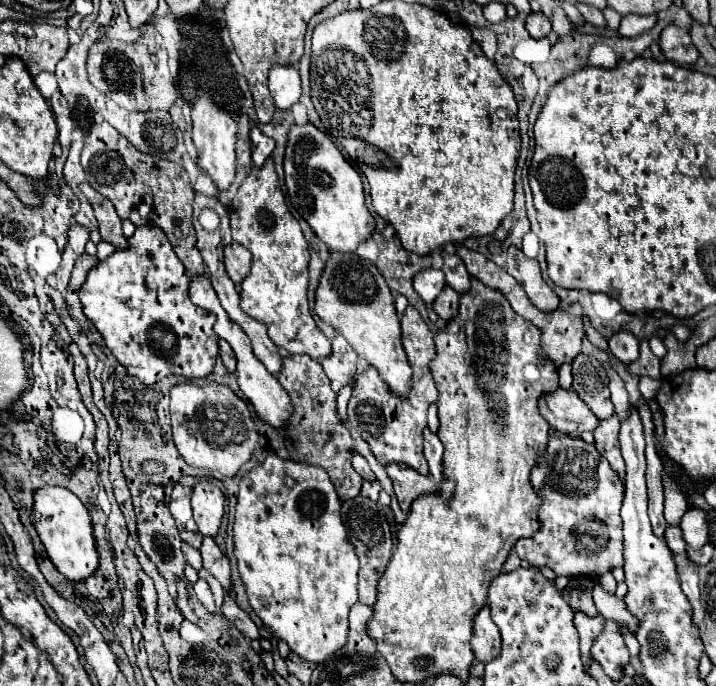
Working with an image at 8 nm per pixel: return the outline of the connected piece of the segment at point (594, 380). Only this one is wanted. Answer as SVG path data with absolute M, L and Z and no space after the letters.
M579 353L573 359L573 385L575 393L589 405L589 409L593 413L599 411L595 413L599 419L613 415L609 377L605 367L593 355Z

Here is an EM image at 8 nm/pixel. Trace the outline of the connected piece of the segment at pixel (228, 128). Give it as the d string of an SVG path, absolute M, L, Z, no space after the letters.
M201 97L193 105L193 143L197 149L197 167L207 173L219 191L227 191L235 179L237 159L235 159L235 143L237 143L237 125L235 121L209 99Z

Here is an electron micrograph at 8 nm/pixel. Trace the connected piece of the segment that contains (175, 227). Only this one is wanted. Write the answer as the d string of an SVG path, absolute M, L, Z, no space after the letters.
M107 121L95 125L85 139L81 165L87 173L87 183L115 205L121 219L131 219L135 227L145 225L147 221L159 225L167 233L167 239L183 261L187 273L191 273L191 277L205 277L205 265L197 251L197 235L191 223L193 187L181 165L137 151Z

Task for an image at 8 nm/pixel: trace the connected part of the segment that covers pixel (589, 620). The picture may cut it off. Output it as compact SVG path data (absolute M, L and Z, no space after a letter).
M575 611L575 629L579 633L579 641L581 641L581 657L583 657L583 663L585 663L585 669L587 669L587 657L591 657L591 641L595 639L597 633L601 633L603 629L603 617L597 615L597 617L589 617L581 611Z

